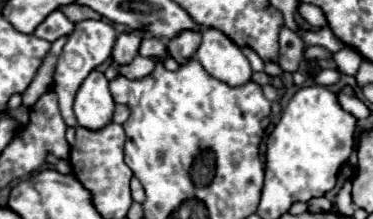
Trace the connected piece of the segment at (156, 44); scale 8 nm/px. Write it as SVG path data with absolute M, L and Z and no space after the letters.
M143 37L141 45L139 45L139 55L165 59L165 57L169 57L169 51L167 51L165 41L161 41L161 39L157 39L157 37Z

